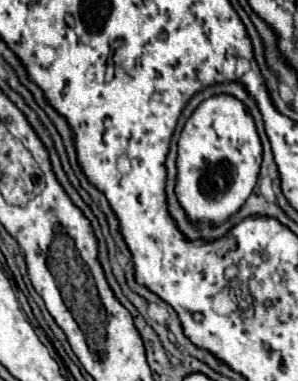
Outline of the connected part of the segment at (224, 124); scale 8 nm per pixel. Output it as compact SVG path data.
M216 94L192 112L178 142L176 194L192 220L226 222L252 194L262 164L262 142L248 108L230 94Z

